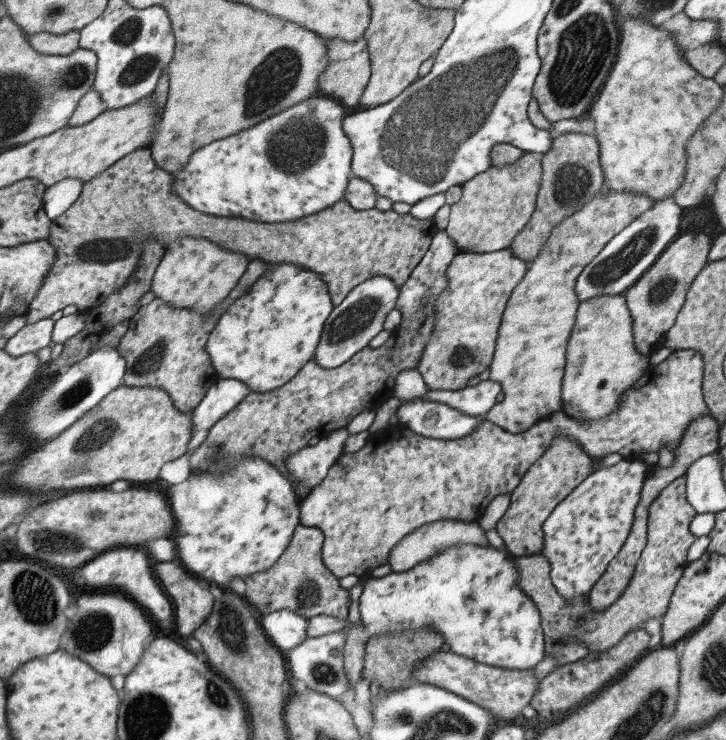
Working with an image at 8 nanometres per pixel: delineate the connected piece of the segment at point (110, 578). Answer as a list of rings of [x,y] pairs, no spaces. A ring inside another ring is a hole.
[[[145,546],[118,547],[118,550],[108,550],[87,562],[86,566],[82,566],[80,576],[92,588],[100,588],[102,584],[102,588],[116,588],[126,592],[128,596],[132,596],[130,600],[136,600],[138,604],[144,606],[144,609],[148,608],[152,616],[156,616],[158,620],[166,620],[172,616],[172,603],[164,596],[160,584],[154,580],[156,574],[150,568],[148,552],[144,552],[142,548],[147,550]]]

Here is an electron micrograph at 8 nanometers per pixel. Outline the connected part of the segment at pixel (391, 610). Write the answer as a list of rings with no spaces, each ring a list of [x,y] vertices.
[[[458,543],[406,572],[392,571],[378,578],[366,577],[366,582],[362,582],[364,591],[358,608],[367,637],[432,626],[434,632],[442,634],[444,647],[454,654],[493,667],[514,670],[534,668],[545,656],[545,638],[539,610],[518,583],[520,571],[516,569],[514,560],[515,556],[506,548]]]

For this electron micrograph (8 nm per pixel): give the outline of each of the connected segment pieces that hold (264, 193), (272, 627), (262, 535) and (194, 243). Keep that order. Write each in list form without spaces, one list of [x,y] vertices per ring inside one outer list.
[[[324,94],[314,96],[314,98],[308,98],[308,100],[296,104],[293,108],[288,108],[286,111],[275,114],[275,116],[264,120],[256,127],[251,127],[247,130],[242,130],[242,132],[238,132],[236,135],[216,140],[214,143],[208,144],[200,151],[192,154],[188,163],[184,166],[185,168],[176,175],[172,175],[174,178],[172,191],[174,191],[186,205],[202,213],[216,216],[242,216],[242,218],[250,218],[252,221],[260,221],[263,223],[283,223],[284,221],[301,219],[302,217],[320,212],[344,198],[346,187],[348,187],[349,180],[352,178],[351,162],[353,149],[342,131],[341,125],[344,118],[343,105],[337,101],[330,99]]]
[[[279,610],[264,616],[262,628],[271,644],[285,653],[308,638],[308,621],[292,610]]]
[[[242,457],[234,467],[220,473],[194,471],[184,482],[170,487],[170,502],[174,524],[174,544],[178,551],[177,561],[206,585],[216,584],[229,590],[234,578],[246,579],[250,574],[268,570],[290,541],[300,522],[301,501],[296,497],[290,479],[262,457]]]
[[[190,236],[179,238],[165,250],[152,278],[150,291],[170,306],[194,309],[206,315],[230,295],[230,290],[239,283],[250,261],[248,255],[223,250],[212,240]]]

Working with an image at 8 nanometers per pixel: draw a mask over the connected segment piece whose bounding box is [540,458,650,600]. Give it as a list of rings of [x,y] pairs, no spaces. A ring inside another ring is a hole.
[[[623,458],[612,466],[594,471],[558,503],[544,521],[544,548],[540,554],[548,559],[552,584],[562,598],[588,598],[596,580],[620,552],[630,534],[649,467],[642,460]]]

